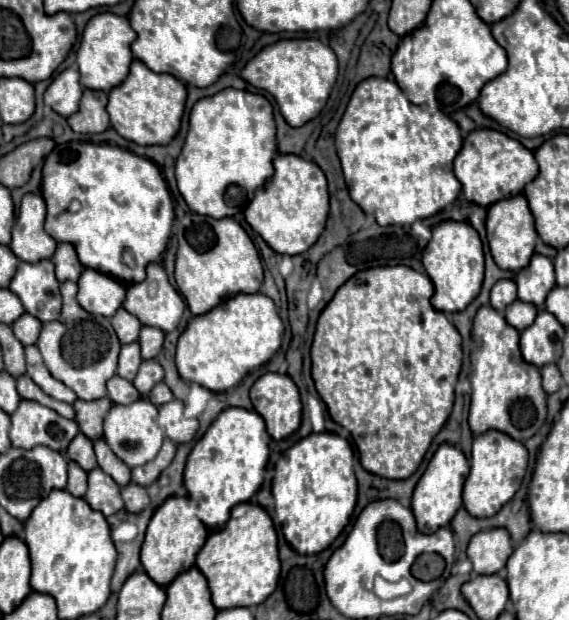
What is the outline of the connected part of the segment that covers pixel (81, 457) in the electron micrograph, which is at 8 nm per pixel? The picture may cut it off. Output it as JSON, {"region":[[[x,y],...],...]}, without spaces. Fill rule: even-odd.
{"region":[[[78,433],[74,441],[68,445],[68,457],[74,459],[84,471],[92,471],[96,467],[94,443],[84,433]]]}

